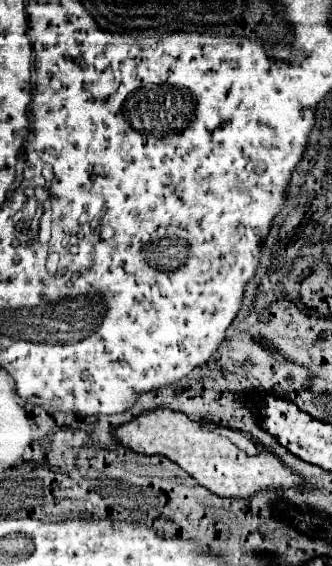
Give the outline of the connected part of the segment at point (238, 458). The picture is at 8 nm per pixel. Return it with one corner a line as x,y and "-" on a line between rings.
168,407
142,411
130,423
124,423
118,429
114,429
112,435
124,447
136,453
168,457
218,497
250,499
256,491
264,487
300,487
302,483
302,479
298,475
292,475
292,471
288,471
288,467
284,467
284,463
280,463
280,459
276,459
272,451
260,449
258,455
248,455
246,451
238,449
230,439
214,433
210,425
190,421
184,413
172,411

